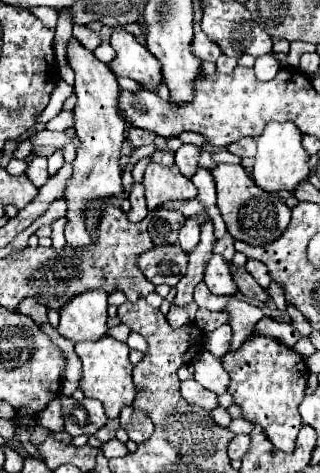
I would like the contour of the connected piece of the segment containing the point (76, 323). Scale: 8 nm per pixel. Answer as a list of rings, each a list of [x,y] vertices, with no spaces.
[[[103,289],[73,295],[61,307],[57,331],[71,341],[95,341],[107,333],[107,293]]]

